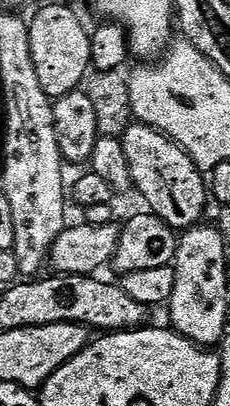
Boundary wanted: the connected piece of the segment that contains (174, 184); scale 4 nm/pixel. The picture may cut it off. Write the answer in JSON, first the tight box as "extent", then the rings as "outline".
{"extent":[120,122,208,230],"outline":[[[131,122],[127,130],[120,137],[124,146],[124,158],[128,158],[128,170],[133,191],[142,195],[142,200],[147,209],[153,215],[159,216],[170,228],[185,230],[194,225],[203,223],[206,212],[206,200],[208,201],[208,180],[201,168],[197,168],[192,158],[170,137],[163,132],[157,132],[149,128],[147,124]]]}

